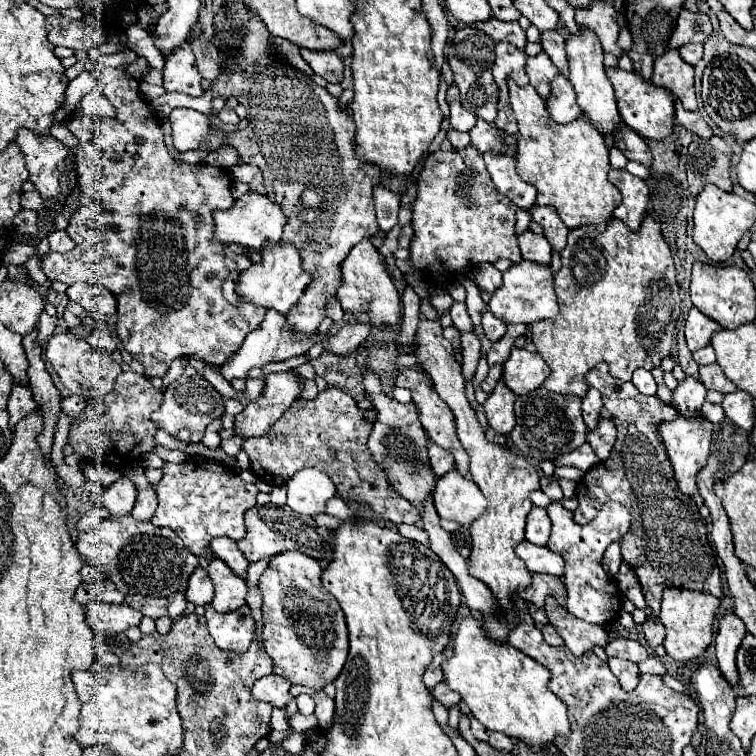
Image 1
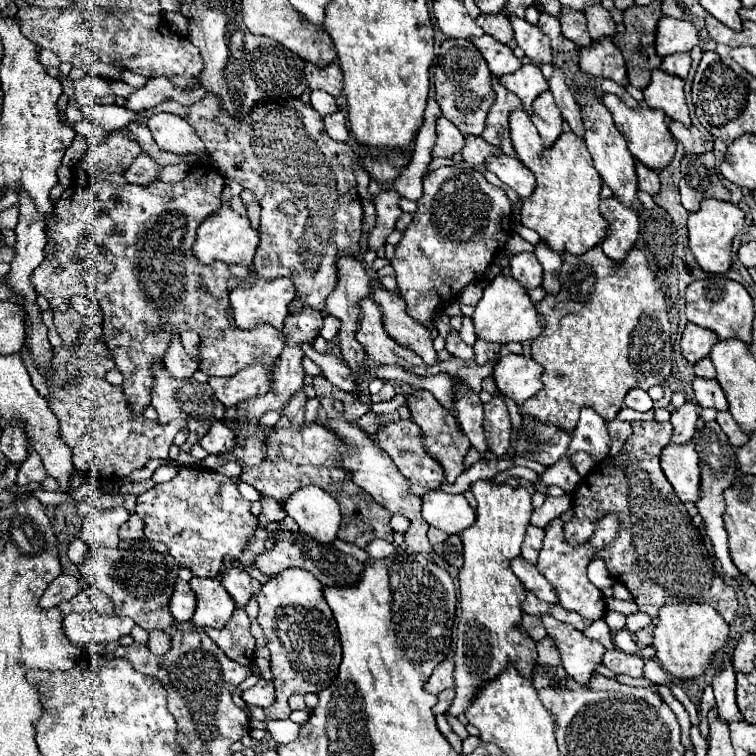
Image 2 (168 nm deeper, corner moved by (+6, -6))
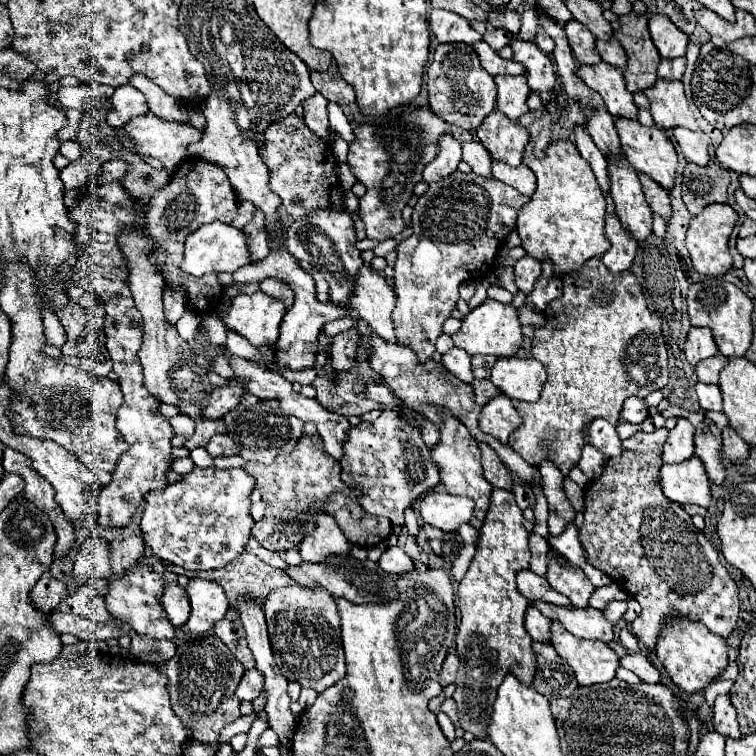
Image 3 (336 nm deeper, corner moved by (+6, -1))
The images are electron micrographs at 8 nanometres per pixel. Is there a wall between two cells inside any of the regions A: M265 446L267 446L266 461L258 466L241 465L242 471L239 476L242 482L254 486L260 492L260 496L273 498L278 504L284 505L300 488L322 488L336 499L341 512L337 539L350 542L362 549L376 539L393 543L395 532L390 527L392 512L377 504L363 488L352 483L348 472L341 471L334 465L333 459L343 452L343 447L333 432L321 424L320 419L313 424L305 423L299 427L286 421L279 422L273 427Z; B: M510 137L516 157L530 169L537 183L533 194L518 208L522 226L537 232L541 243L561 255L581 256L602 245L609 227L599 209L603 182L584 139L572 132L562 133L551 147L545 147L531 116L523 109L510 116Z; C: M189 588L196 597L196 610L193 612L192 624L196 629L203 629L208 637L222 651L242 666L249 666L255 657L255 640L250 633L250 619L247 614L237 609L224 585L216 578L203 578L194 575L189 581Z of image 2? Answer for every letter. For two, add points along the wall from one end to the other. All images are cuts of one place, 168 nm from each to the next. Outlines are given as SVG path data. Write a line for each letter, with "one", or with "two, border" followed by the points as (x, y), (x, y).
A: one
B: one
C: two, border (236, 608), (222, 627), (204, 626), (202, 628)

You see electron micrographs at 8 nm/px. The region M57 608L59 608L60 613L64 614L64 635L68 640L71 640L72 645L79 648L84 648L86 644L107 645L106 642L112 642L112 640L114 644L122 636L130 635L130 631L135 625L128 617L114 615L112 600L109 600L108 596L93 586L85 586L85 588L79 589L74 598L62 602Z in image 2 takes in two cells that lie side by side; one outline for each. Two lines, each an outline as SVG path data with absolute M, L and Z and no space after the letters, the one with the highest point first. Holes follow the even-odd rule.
M85 586L75 593L74 598L62 602L57 606L59 612L64 615L70 613L80 615L113 616L113 603L109 597L98 591L93 586Z
M70 613L64 615L63 618L63 632L64 635L71 640L72 645L76 645L79 648L84 648L86 644L101 644L107 645L106 642L112 642L113 644L122 638L122 636L130 635L130 631L134 627L135 623L128 617L120 616L99 616L95 614L80 615Z

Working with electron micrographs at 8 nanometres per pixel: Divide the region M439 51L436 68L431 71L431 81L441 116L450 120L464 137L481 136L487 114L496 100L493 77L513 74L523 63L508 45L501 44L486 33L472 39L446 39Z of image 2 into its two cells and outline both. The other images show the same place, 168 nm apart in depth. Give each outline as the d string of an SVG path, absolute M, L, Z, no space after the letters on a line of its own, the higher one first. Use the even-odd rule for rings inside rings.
M483 33L483 36L472 38L471 42L484 57L493 77L513 74L523 65L521 60L514 56L513 50L508 45L501 44L486 33Z
M446 39L439 51L436 68L431 71L431 81L441 116L450 120L464 137L481 136L487 114L496 100L488 65L471 39Z

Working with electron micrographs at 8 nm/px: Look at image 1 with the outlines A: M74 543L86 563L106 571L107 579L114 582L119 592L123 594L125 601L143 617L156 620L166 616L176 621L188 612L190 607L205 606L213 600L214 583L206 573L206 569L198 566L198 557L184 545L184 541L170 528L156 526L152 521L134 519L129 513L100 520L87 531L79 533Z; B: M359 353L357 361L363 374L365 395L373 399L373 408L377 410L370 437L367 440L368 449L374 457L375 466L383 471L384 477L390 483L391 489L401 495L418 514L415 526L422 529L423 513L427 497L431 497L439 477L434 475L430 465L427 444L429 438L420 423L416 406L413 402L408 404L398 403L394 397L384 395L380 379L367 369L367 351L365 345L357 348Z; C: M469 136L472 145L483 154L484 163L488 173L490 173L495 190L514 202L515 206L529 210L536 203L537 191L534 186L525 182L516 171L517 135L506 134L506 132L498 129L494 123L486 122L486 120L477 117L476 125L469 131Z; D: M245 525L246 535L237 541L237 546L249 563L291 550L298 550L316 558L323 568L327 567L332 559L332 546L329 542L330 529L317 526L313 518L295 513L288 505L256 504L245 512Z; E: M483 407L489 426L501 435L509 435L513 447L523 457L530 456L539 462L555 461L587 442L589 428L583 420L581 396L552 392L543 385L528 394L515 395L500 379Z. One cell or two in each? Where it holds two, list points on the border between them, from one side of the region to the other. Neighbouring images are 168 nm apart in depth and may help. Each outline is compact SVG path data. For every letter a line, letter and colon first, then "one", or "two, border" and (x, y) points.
A: two, border (197, 565), (186, 583), (185, 599), (190, 606)
B: one
C: two, border (483, 155), (488, 152), (512, 155), (514, 157)
D: one
E: two, border (517, 395), (514, 400), (515, 424), (508, 434)

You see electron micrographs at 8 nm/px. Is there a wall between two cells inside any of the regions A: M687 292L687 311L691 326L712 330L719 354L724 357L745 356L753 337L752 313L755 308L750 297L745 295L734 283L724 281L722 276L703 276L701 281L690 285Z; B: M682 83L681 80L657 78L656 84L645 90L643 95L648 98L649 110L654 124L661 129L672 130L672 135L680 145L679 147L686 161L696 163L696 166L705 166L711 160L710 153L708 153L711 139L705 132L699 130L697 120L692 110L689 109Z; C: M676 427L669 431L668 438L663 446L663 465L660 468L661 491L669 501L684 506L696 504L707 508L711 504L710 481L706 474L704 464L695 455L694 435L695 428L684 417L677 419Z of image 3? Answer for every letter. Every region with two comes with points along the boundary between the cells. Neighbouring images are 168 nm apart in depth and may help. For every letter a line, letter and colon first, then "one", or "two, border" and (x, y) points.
A: one
B: two, border (671, 129), (676, 126), (684, 126), (692, 130), (698, 130)
C: two, border (694, 455), (683, 461), (663, 463)

